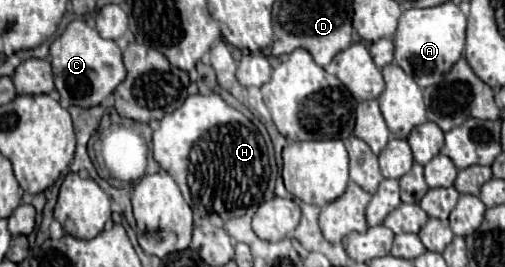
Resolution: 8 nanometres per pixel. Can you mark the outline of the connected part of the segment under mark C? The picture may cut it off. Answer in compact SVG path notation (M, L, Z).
M71 21L65 33L51 45L51 65L55 73L55 89L61 95L61 105L95 107L105 97L109 97L115 87L125 79L125 67L121 59L121 49L115 41L103 39L85 21Z

